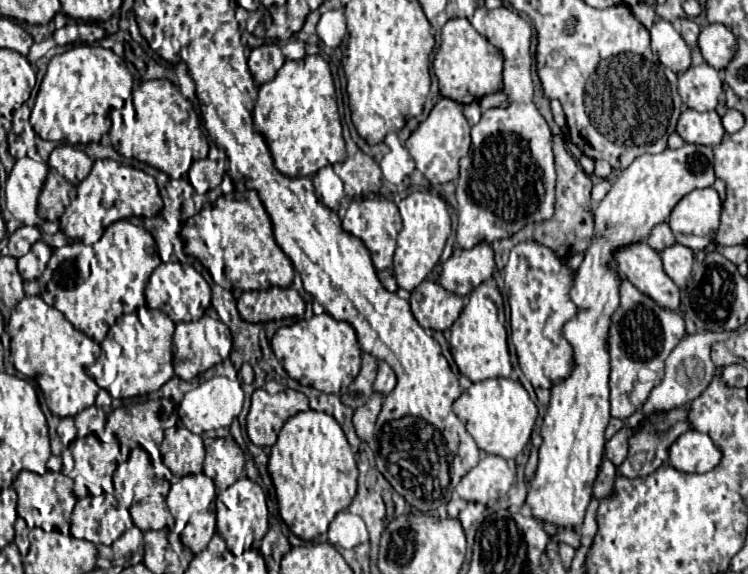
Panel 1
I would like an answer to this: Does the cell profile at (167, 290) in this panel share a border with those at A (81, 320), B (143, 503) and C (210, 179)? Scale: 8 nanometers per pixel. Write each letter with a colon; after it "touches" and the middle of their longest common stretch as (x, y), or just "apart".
A: touches (147, 282)
B: apart
C: apart

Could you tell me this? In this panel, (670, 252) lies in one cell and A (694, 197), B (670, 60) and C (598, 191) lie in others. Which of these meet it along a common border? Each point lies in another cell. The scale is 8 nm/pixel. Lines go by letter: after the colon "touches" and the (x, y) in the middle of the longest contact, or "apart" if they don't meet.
A: touches (686, 245)
B: apart
C: apart

